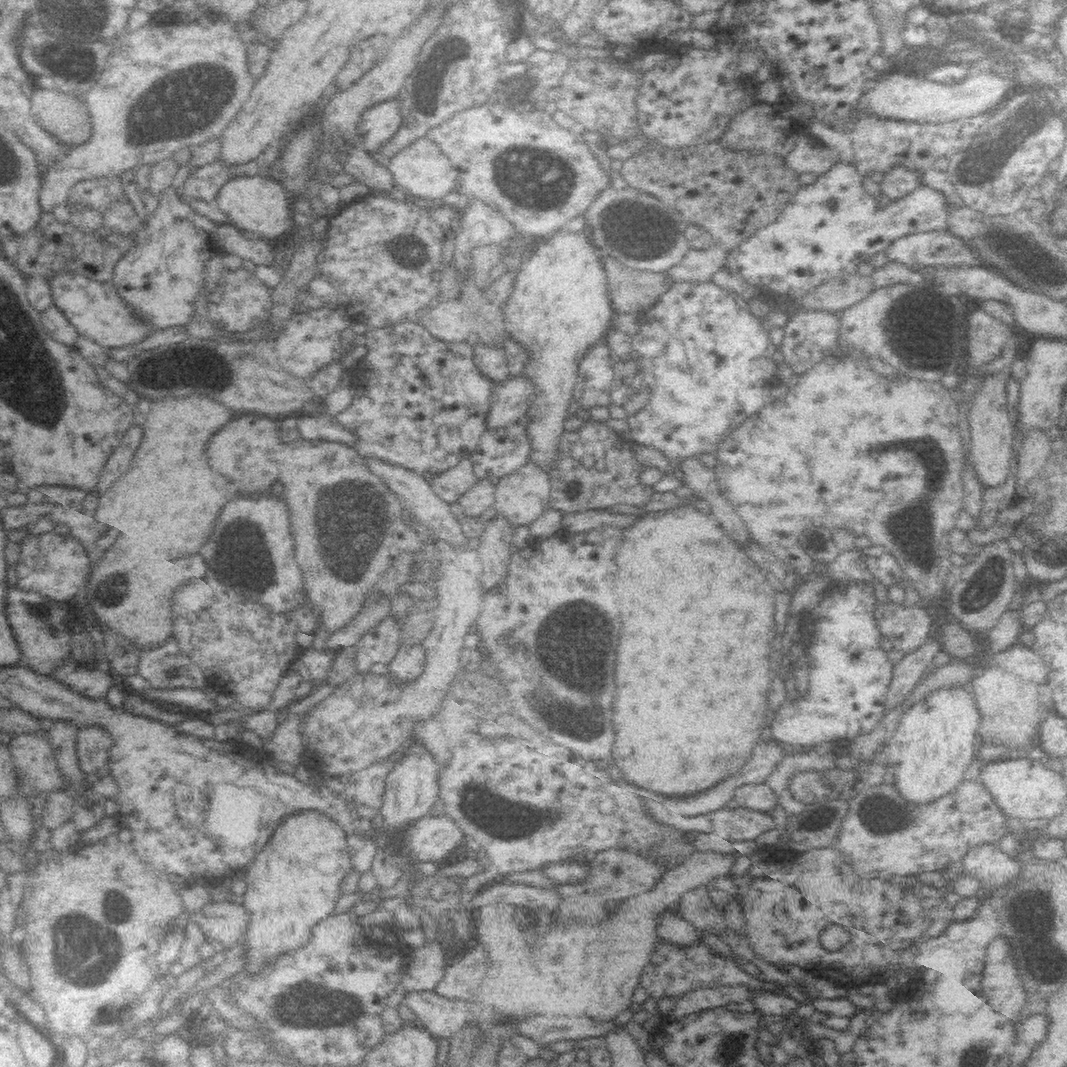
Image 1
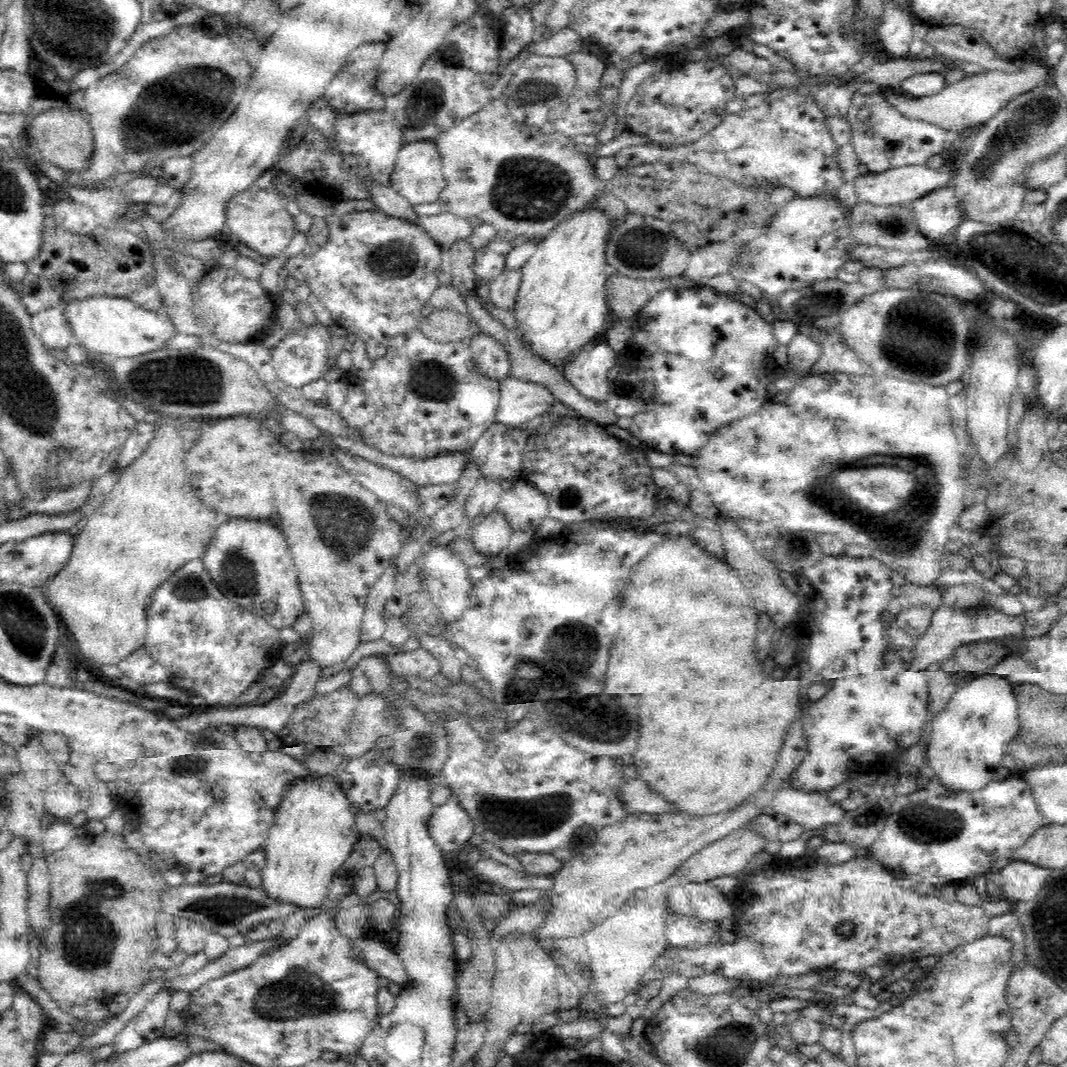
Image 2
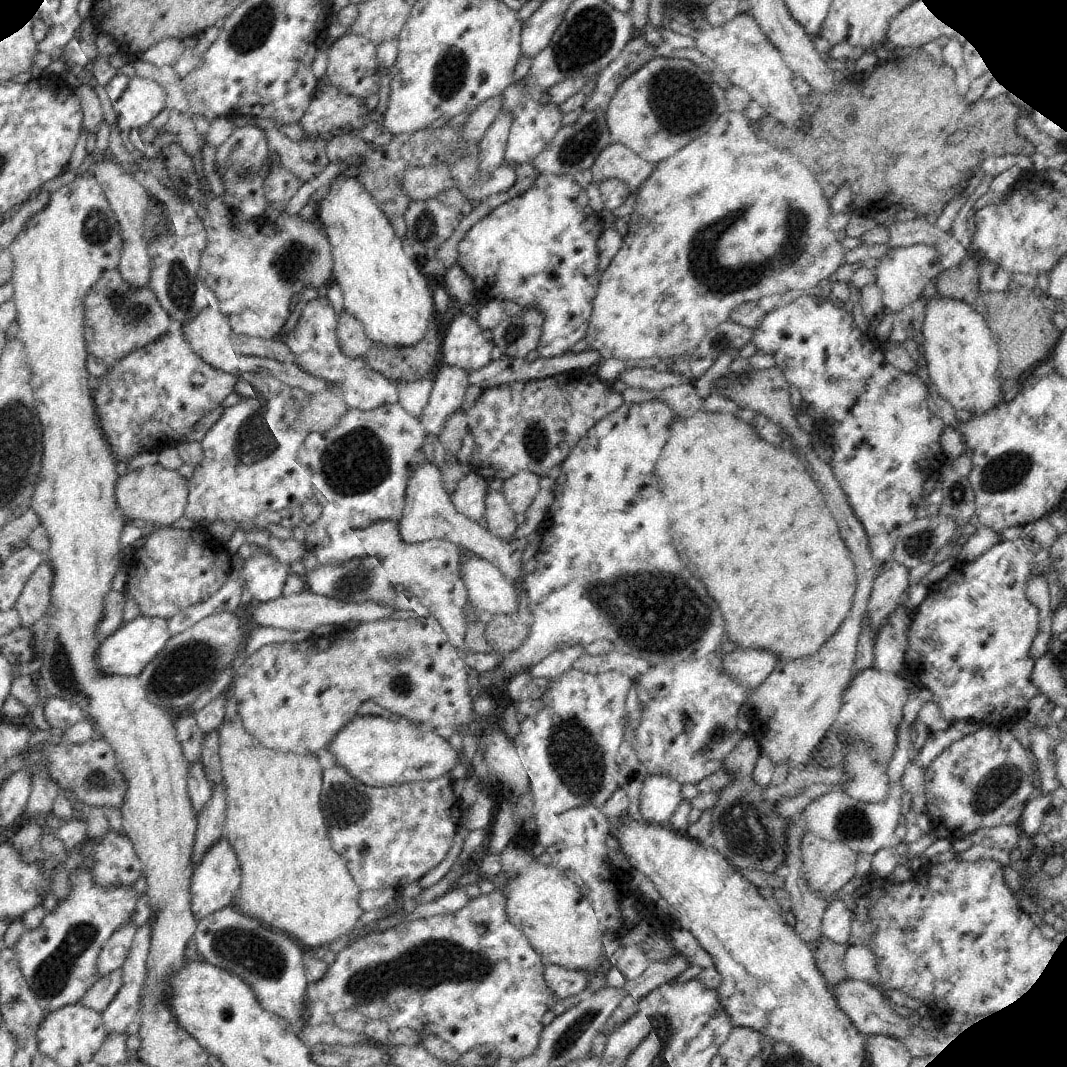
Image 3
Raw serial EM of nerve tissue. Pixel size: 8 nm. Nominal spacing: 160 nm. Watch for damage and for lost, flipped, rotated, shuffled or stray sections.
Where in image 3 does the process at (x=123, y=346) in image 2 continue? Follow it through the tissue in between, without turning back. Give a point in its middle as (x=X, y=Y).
(x=126, y=653)

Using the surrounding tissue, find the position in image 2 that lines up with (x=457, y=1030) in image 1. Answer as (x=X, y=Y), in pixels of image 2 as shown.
(x=461, y=1020)

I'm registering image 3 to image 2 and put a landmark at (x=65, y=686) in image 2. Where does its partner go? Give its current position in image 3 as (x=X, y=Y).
(x=319, y=966)

